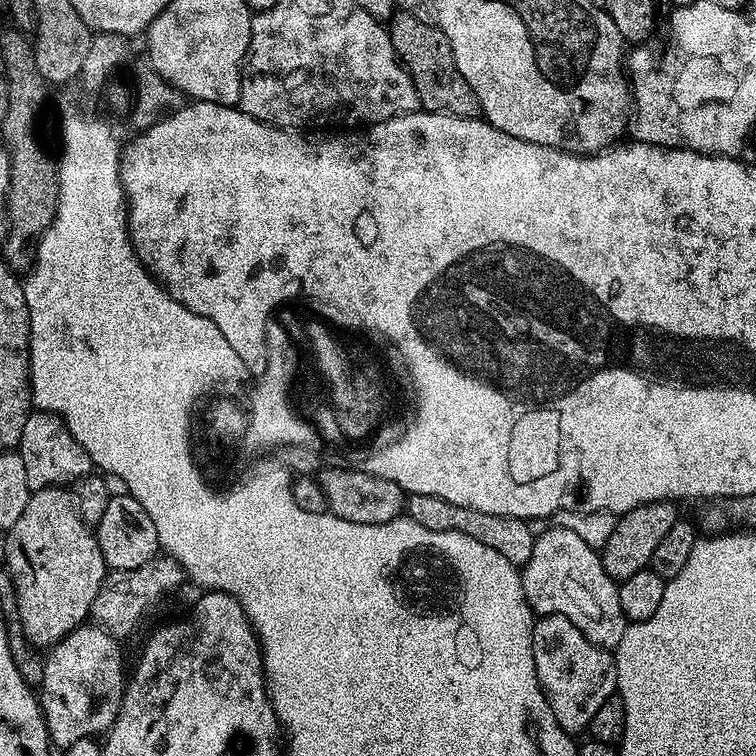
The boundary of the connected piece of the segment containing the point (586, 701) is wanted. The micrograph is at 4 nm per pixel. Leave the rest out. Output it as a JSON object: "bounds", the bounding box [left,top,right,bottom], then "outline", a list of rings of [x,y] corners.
{"bounds":[532,614,616,734],"outline":[[[562,614],[541,616],[532,626],[534,670],[540,679],[542,690],[558,718],[558,726],[569,734],[584,732],[590,726],[598,706],[616,692],[616,661],[607,648],[600,648],[570,618]]]}

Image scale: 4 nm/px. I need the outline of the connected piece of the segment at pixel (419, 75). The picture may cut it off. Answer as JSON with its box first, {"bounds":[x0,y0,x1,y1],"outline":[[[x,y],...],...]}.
{"bounds":[386,11,481,120],"outline":[[[397,11],[392,19],[387,21],[386,27],[400,63],[414,82],[414,90],[423,111],[441,112],[467,120],[481,115],[478,98],[474,90],[470,90],[470,82],[462,78],[462,70],[458,70],[458,62],[454,62],[454,50],[450,50],[446,34],[442,34],[442,30],[436,27],[435,23],[414,18],[414,14]]]}

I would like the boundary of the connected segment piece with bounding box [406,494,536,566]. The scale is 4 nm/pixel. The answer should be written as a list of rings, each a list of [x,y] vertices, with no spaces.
[[[411,494],[406,500],[407,519],[418,522],[418,526],[426,526],[426,530],[446,530],[467,534],[485,546],[498,550],[506,562],[523,566],[530,558],[530,550],[534,550],[536,536],[532,532],[533,525],[526,520],[499,516],[498,514],[482,514],[478,510],[470,510],[466,506],[454,506],[442,498],[434,498],[430,494]]]

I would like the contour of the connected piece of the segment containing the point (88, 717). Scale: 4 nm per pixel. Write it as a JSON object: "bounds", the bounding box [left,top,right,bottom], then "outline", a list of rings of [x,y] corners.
{"bounds":[38,622,126,749],"outline":[[[85,622],[51,648],[47,649],[44,660],[44,681],[38,684],[40,709],[44,712],[44,721],[48,727],[48,739],[57,749],[69,748],[74,742],[99,737],[112,727],[120,713],[120,703],[124,697],[126,668],[124,656],[120,653],[121,641],[112,636],[105,628],[92,622]]]}

